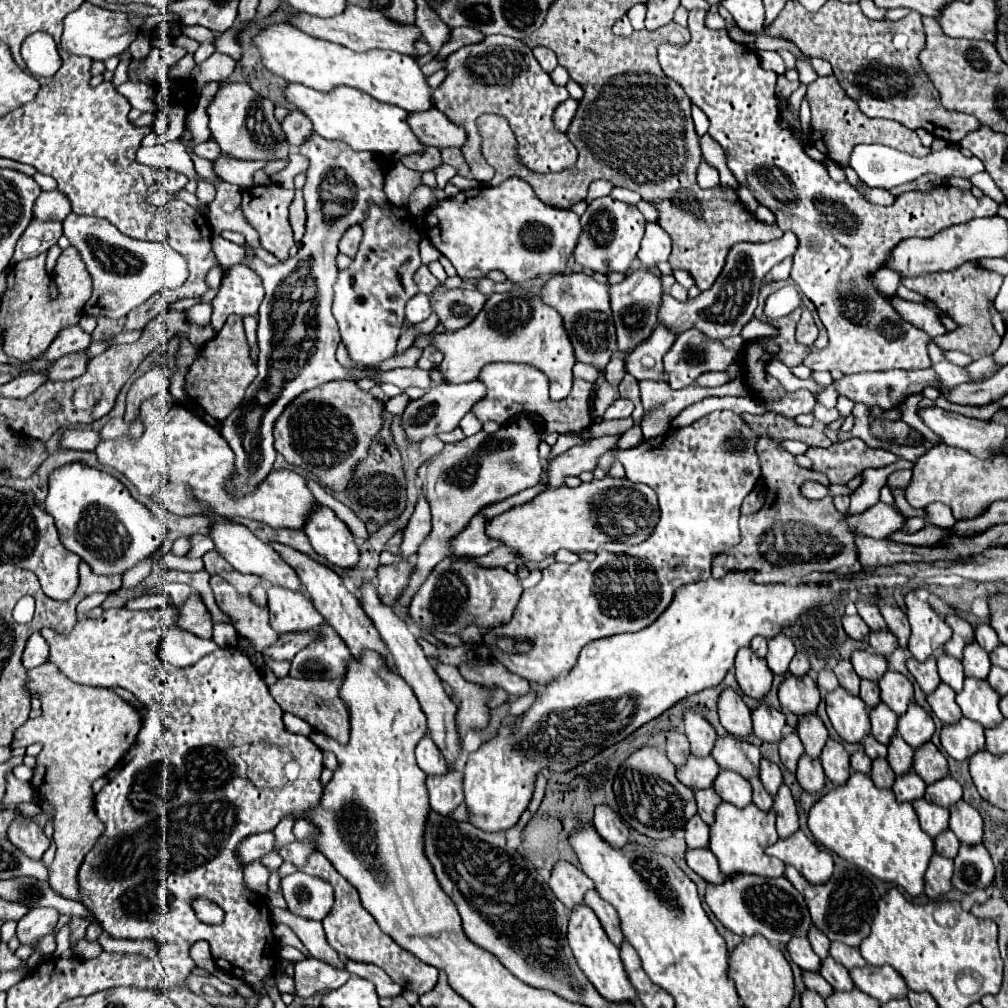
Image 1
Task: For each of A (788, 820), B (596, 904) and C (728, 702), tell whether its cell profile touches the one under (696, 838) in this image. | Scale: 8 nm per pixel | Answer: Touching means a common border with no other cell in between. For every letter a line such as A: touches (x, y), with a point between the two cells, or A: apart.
A: apart
B: apart
C: apart

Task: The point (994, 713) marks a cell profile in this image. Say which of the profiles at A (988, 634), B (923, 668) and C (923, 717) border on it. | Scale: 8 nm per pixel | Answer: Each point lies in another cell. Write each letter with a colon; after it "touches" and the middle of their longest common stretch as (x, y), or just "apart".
A: apart
B: apart
C: apart

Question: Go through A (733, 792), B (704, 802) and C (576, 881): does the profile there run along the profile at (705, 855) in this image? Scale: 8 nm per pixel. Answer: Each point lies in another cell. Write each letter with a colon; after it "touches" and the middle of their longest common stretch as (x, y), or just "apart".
A: apart
B: apart
C: apart

